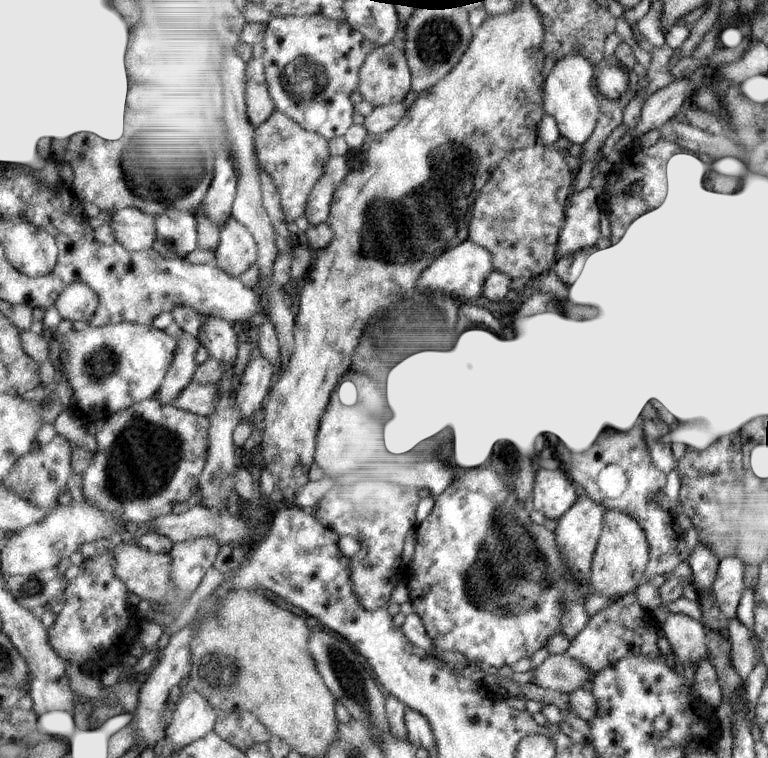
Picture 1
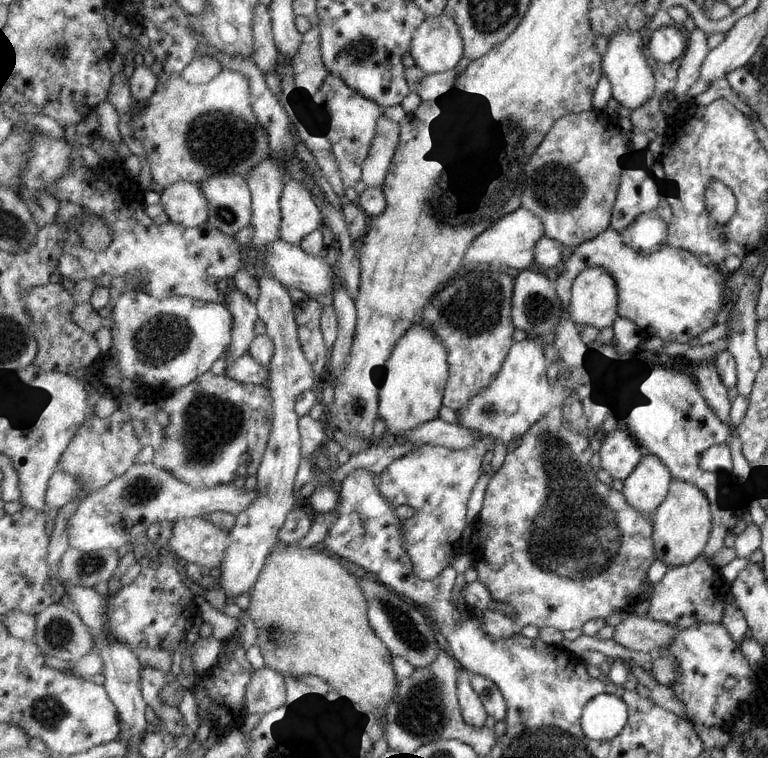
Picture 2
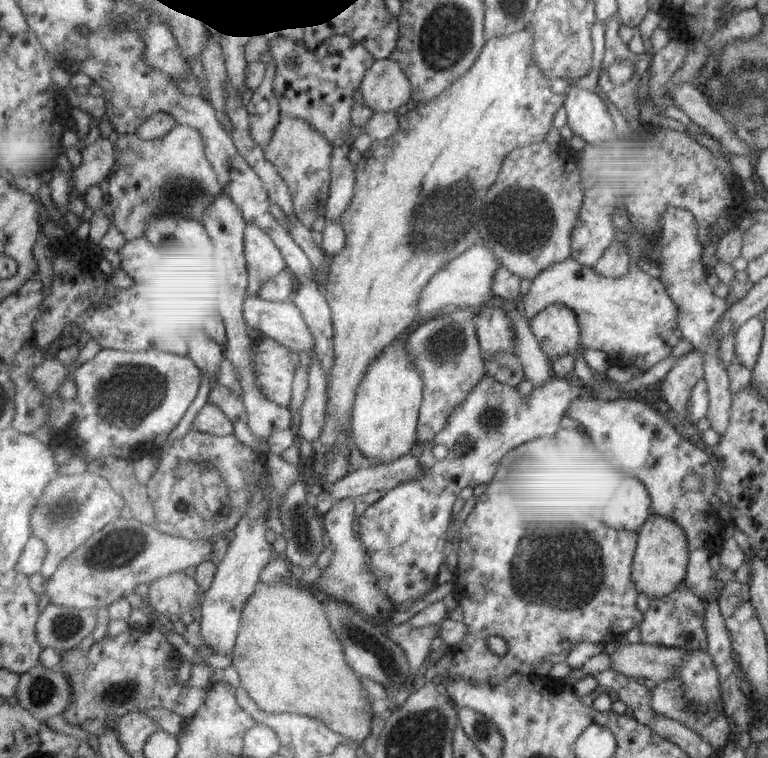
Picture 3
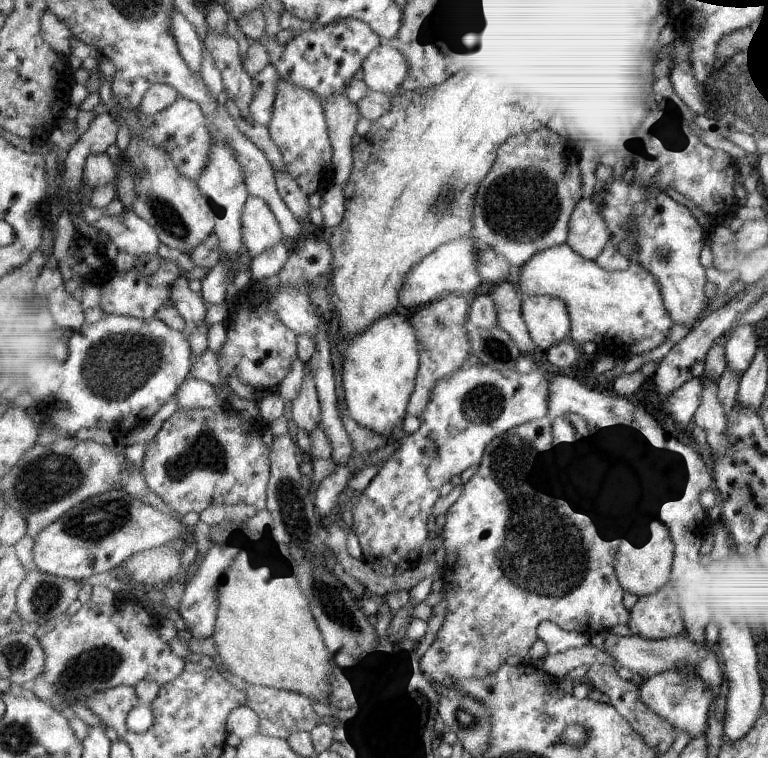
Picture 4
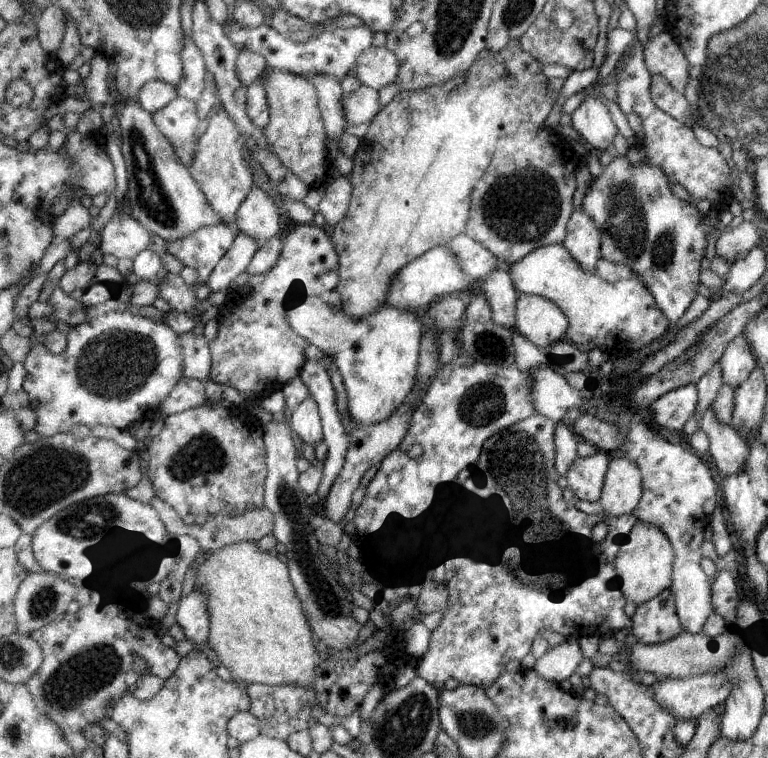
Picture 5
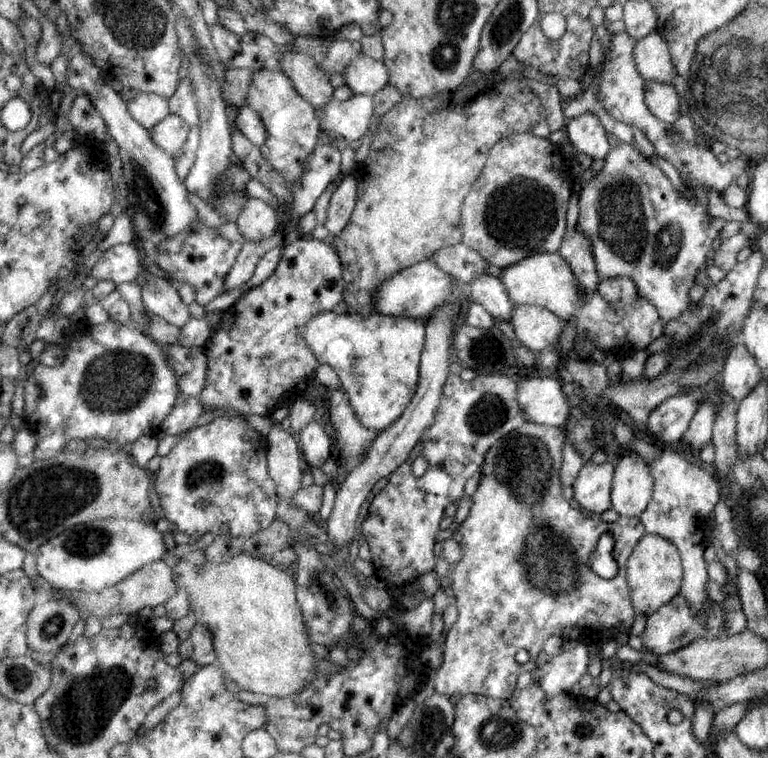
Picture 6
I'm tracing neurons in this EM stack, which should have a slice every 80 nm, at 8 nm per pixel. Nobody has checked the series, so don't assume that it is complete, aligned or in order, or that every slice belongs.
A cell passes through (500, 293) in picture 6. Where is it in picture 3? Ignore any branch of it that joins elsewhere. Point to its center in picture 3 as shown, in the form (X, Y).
(538, 367)

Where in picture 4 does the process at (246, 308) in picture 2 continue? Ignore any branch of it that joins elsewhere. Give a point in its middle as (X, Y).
(190, 304)

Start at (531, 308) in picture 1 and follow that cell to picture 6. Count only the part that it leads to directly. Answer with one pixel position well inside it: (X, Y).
(538, 328)

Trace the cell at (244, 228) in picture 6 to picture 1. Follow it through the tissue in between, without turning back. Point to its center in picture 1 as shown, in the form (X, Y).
(237, 251)

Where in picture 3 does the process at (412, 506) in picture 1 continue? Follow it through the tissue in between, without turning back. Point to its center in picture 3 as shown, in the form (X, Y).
(407, 532)

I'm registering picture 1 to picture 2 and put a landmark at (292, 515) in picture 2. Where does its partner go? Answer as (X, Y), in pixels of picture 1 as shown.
(226, 545)

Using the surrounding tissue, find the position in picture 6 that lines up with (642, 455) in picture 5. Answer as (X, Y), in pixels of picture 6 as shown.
(649, 459)

